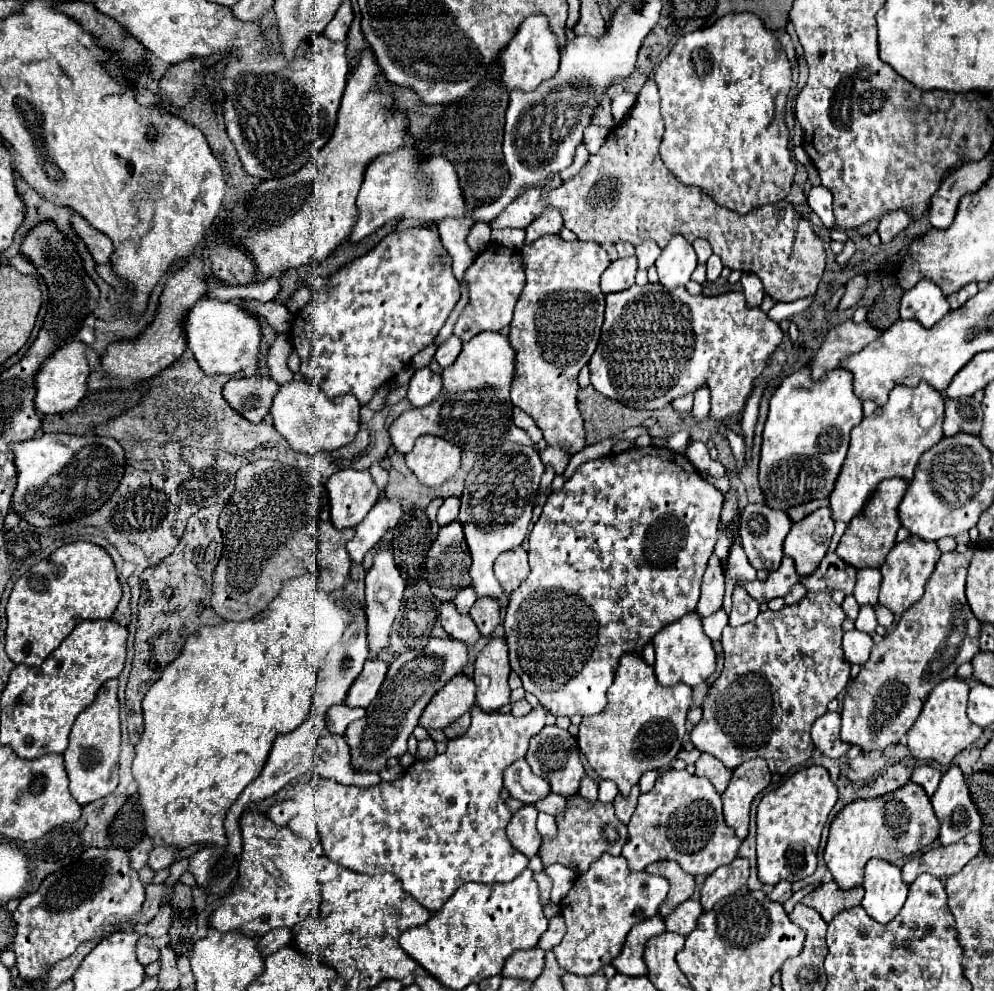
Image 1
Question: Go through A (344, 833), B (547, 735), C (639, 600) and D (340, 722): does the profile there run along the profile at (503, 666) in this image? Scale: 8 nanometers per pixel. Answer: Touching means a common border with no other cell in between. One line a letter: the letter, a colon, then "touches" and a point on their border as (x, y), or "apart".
A: touches (485, 710)
B: apart
C: touches (508, 652)
D: apart

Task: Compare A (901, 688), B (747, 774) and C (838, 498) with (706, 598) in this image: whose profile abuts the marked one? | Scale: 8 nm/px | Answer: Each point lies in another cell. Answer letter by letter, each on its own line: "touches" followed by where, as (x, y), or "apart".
A: apart
B: apart
C: apart

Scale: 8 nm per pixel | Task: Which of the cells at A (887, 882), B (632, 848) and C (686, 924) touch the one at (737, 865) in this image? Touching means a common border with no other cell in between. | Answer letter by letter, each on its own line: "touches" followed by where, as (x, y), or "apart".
A: apart
B: touches (722, 866)
C: touches (701, 905)

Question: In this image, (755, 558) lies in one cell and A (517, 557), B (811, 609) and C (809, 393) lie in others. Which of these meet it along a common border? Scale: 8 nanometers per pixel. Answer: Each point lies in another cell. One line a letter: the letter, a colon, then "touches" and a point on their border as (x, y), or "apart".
A: apart
B: apart
C: touches (774, 508)

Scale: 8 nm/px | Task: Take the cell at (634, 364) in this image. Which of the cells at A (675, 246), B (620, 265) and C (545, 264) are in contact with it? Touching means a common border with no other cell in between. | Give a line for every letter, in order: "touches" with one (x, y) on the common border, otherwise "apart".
A: touches (669, 289)
B: touches (620, 290)
C: touches (600, 329)

